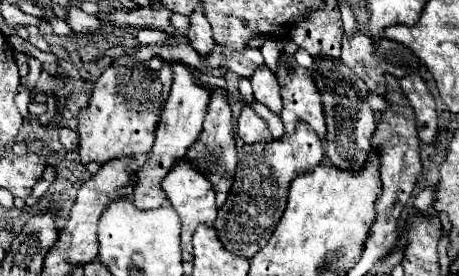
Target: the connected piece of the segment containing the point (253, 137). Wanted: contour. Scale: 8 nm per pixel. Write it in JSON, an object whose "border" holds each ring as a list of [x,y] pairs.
{"border":[[[247,105],[241,109],[241,115],[237,119],[237,133],[243,139],[243,143],[253,145],[253,143],[269,143],[273,137],[267,129],[267,123],[255,113],[251,111]]]}

